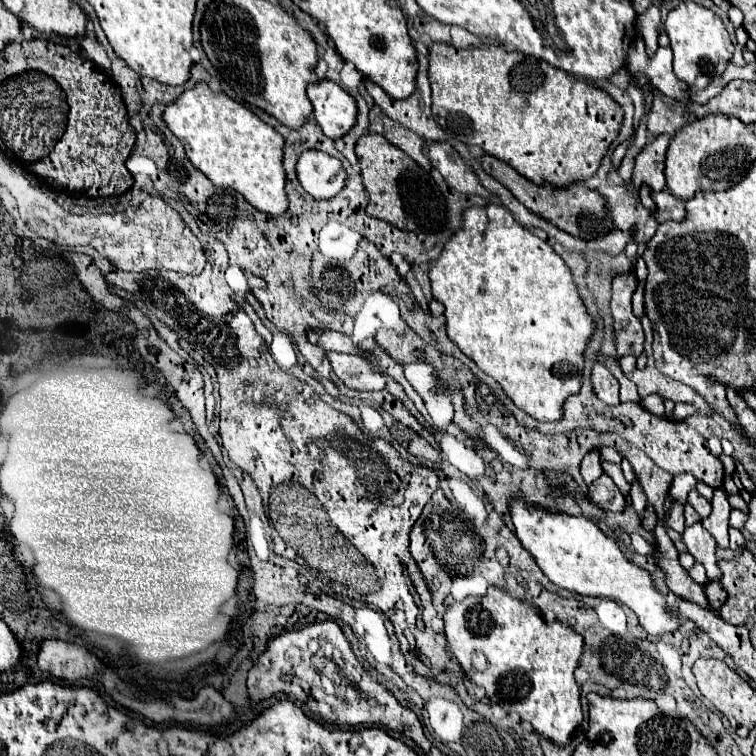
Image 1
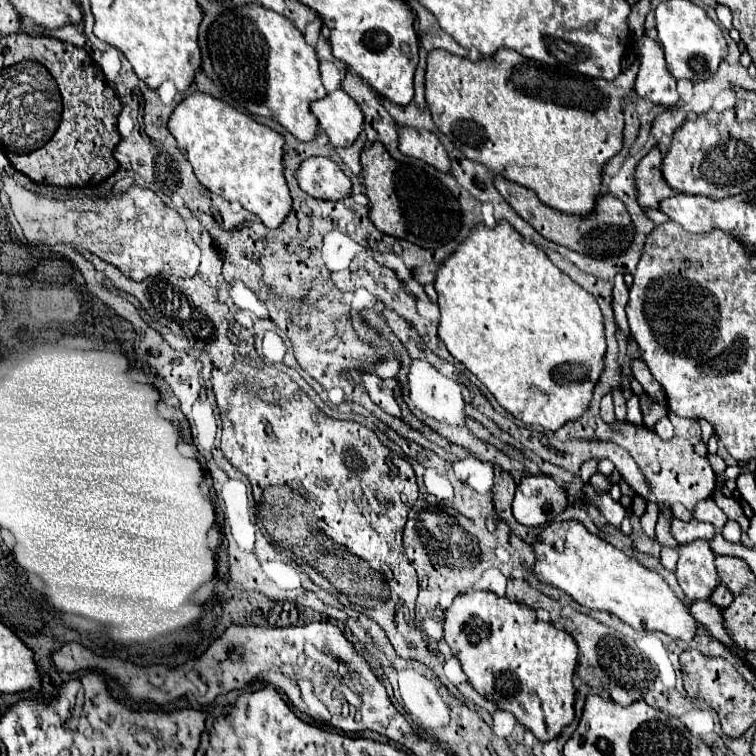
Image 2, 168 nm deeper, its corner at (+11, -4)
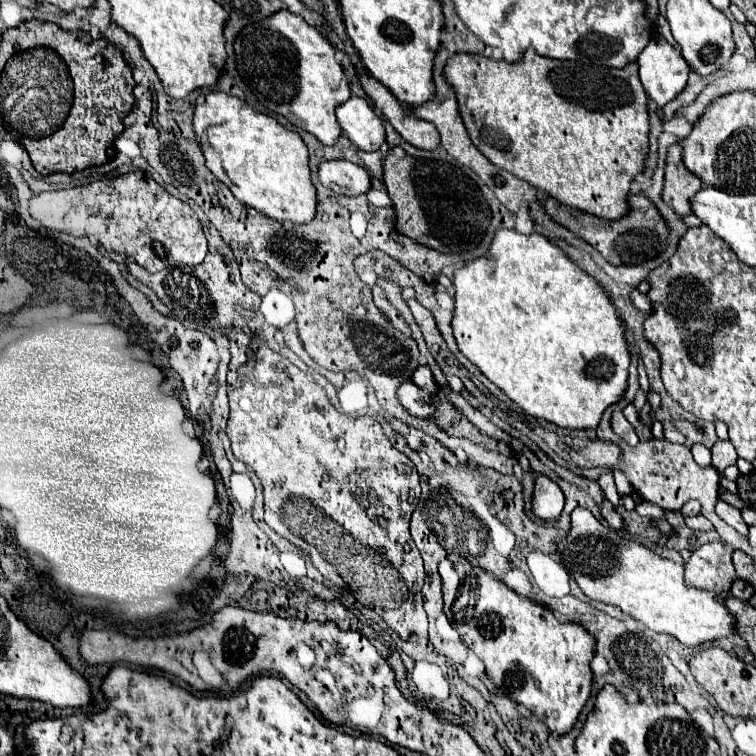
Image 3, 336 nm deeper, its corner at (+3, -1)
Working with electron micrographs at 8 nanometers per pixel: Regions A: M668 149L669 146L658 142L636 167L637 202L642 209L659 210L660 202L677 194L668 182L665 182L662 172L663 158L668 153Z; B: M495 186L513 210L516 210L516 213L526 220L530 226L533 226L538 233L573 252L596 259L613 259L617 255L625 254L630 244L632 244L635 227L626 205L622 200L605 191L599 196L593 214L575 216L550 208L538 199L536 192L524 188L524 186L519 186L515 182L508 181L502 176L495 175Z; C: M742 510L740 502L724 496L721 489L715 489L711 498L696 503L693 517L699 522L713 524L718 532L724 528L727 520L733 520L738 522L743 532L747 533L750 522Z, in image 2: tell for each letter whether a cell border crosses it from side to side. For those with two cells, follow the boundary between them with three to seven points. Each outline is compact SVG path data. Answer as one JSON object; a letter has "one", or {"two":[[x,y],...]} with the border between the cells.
{"A":"one","B":"one","C":{"two":[[712,497],[711,499],[728,519]]}}

